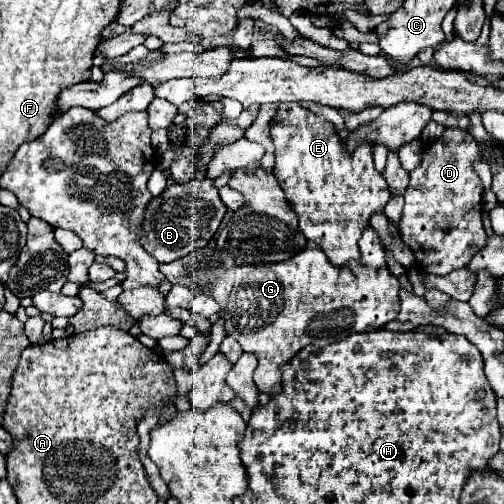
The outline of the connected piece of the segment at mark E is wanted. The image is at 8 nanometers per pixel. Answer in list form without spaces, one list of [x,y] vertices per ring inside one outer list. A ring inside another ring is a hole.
[[[282,104],[282,106],[278,106],[274,118],[278,120],[270,128],[274,146],[276,146],[274,176],[278,178],[278,184],[284,190],[286,200],[290,202],[292,210],[298,216],[298,226],[302,230],[302,234],[310,242],[316,242],[324,250],[328,260],[336,262],[336,266],[346,264],[350,260],[358,260],[360,258],[358,240],[362,236],[364,226],[368,224],[368,218],[374,212],[384,210],[384,206],[390,198],[390,190],[388,190],[384,176],[374,168],[370,142],[364,142],[354,152],[348,152],[346,142],[338,136],[334,124],[326,122],[326,120],[318,120],[318,116],[304,106]]]

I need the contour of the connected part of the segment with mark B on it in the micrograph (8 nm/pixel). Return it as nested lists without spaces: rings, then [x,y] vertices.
[[[194,178],[180,184],[170,184],[160,198],[152,198],[150,206],[146,208],[146,222],[140,230],[140,242],[144,250],[158,262],[174,262],[198,248],[204,248],[216,234],[224,214],[226,206],[222,204],[210,178]]]

